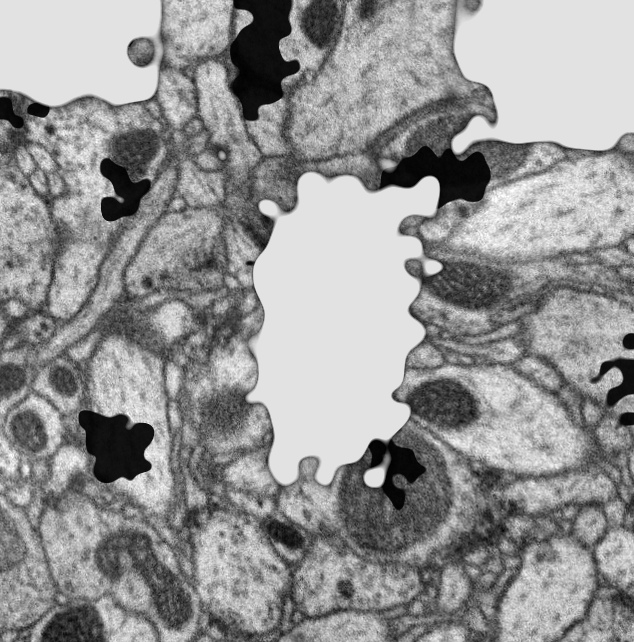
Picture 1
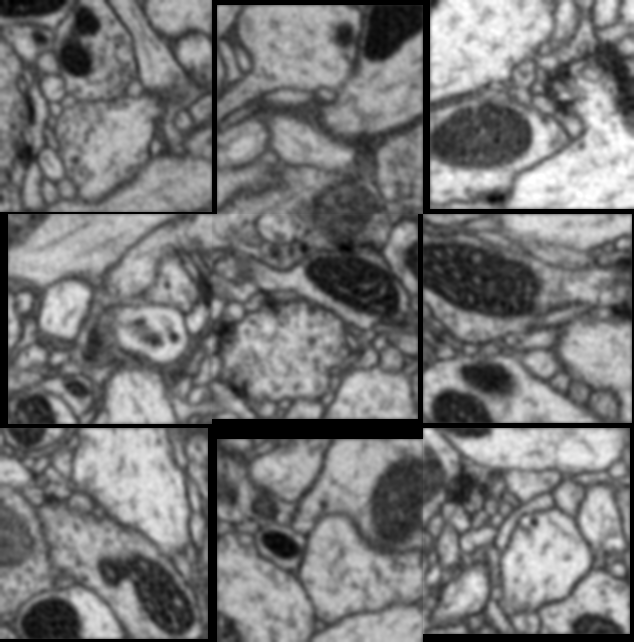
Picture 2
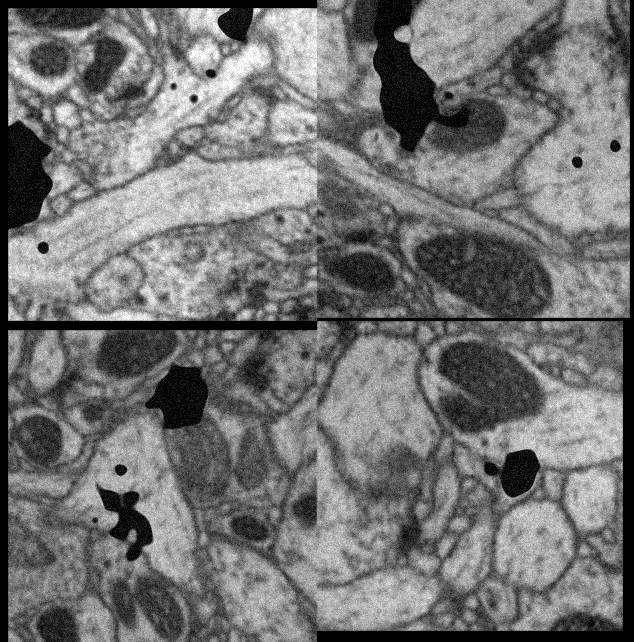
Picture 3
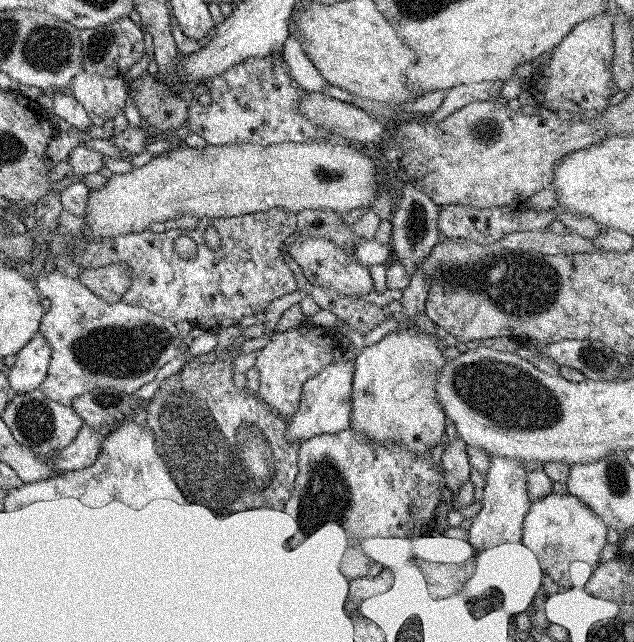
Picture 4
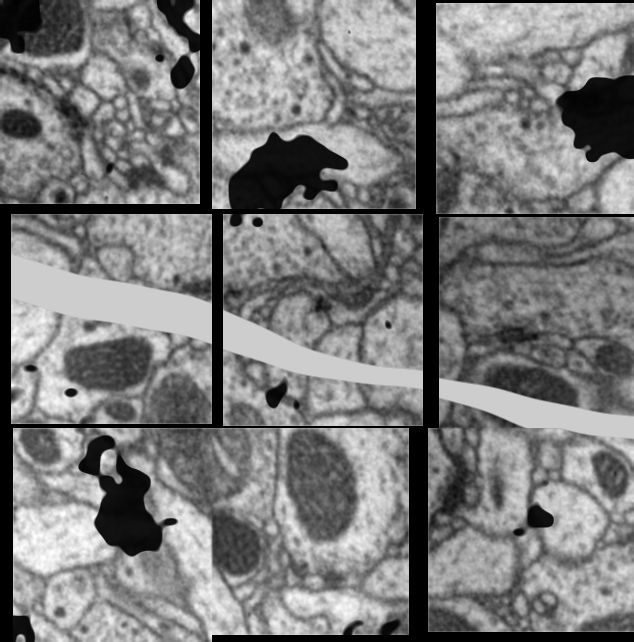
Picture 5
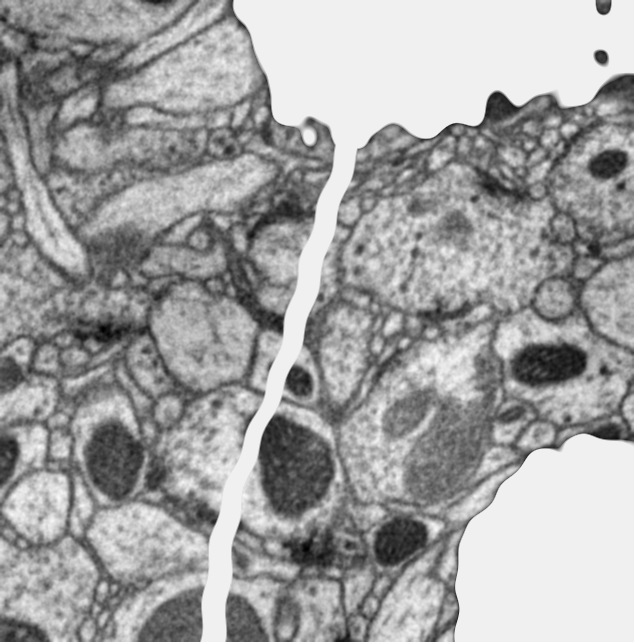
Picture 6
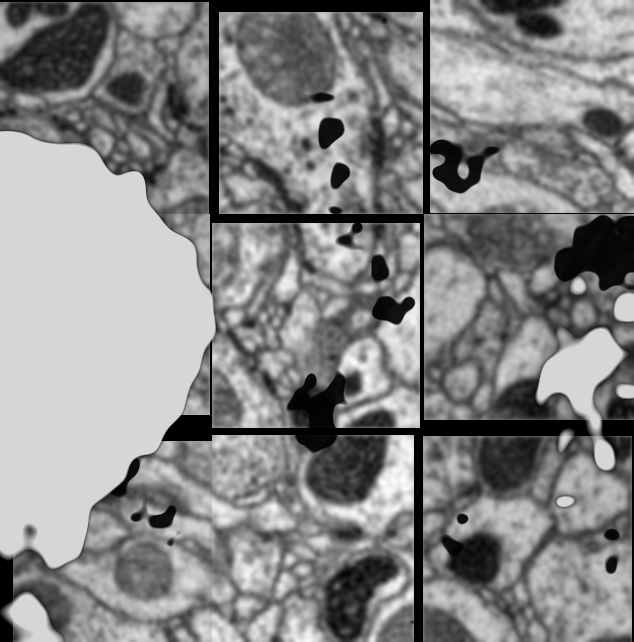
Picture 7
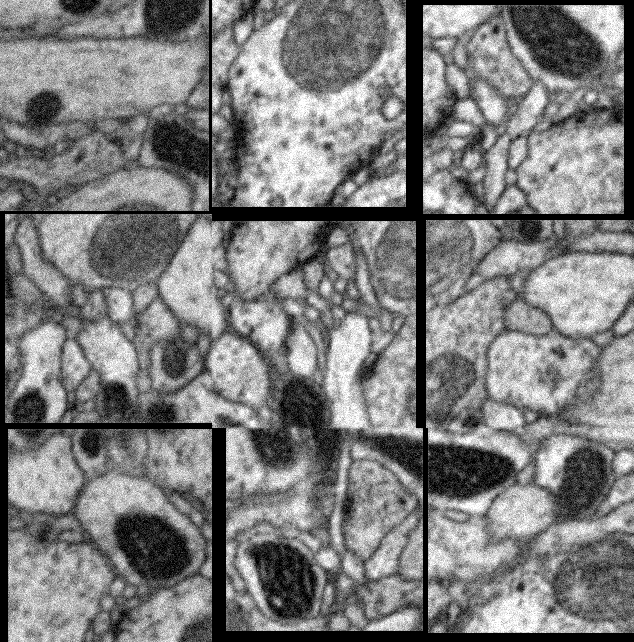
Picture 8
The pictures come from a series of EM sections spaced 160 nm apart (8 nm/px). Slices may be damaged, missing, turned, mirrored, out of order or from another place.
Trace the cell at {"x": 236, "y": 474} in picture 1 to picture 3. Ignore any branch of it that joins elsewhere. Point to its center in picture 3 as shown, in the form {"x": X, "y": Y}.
{"x": 298, "y": 437}

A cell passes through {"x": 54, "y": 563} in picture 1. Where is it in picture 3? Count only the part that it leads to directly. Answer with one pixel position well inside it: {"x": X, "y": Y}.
{"x": 151, "y": 621}

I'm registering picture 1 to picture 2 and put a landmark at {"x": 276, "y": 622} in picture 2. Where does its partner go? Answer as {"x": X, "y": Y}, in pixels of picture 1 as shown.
{"x": 270, "y": 604}

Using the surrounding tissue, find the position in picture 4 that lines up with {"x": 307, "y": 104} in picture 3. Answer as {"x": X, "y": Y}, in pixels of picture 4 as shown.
{"x": 303, "y": 86}

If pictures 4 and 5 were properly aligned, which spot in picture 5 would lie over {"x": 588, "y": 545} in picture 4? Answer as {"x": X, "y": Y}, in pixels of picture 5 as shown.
{"x": 587, "y": 540}

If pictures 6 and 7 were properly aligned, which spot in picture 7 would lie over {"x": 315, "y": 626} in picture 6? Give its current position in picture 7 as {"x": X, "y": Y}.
{"x": 308, "y": 638}

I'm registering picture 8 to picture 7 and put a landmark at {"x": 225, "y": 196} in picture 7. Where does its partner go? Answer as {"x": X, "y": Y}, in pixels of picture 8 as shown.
{"x": 398, "y": 184}

